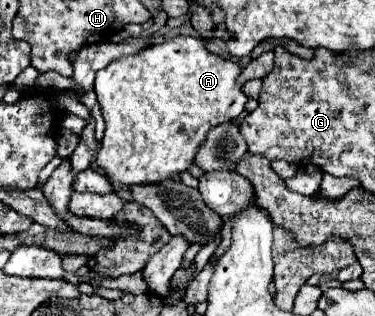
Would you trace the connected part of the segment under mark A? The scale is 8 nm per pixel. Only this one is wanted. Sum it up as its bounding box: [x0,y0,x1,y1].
[94,36,248,186]

